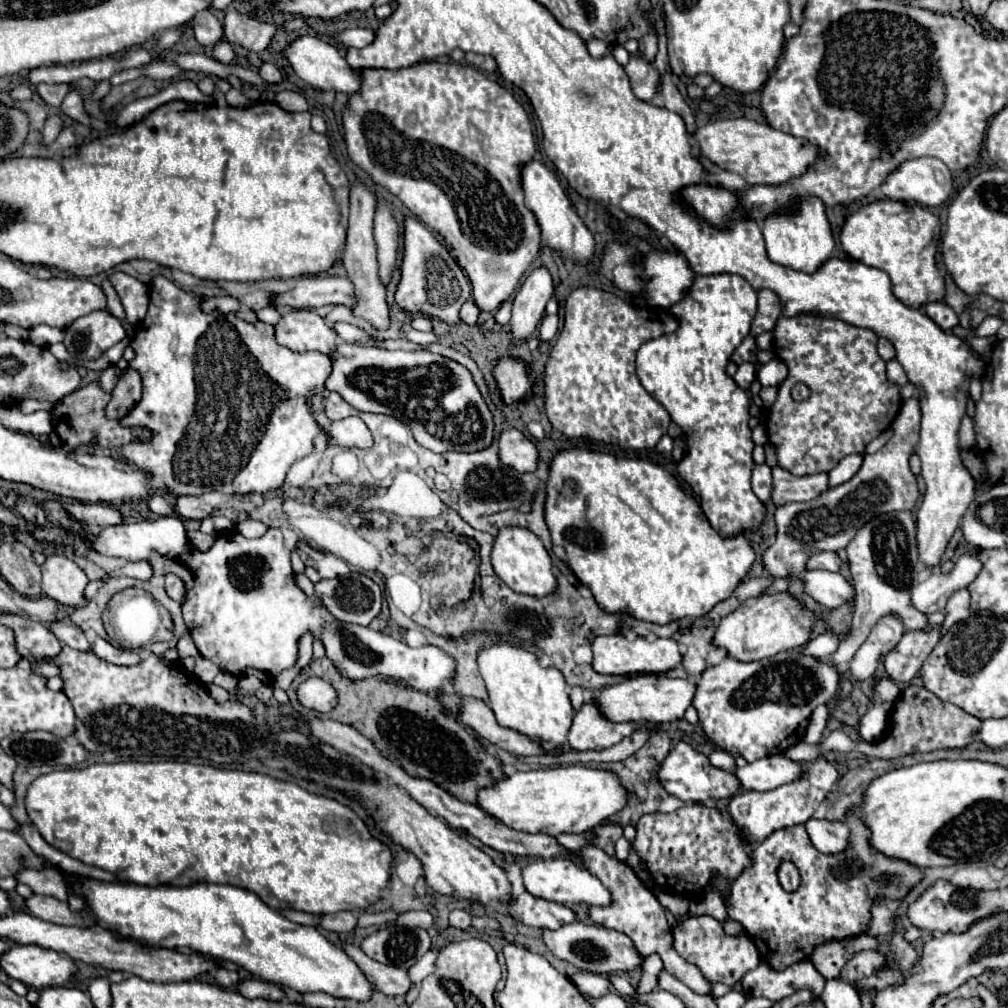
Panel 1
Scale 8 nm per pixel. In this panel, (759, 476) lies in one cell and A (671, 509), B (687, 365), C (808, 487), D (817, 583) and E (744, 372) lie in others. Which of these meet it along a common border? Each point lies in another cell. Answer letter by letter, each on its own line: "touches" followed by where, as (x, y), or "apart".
A: apart
B: touches (751, 486)
C: touches (771, 484)
D: apart
E: apart

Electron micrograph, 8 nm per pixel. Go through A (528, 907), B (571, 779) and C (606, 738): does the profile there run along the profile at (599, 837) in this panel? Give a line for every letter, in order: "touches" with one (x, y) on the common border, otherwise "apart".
A: apart
B: touches (598, 825)
C: apart

